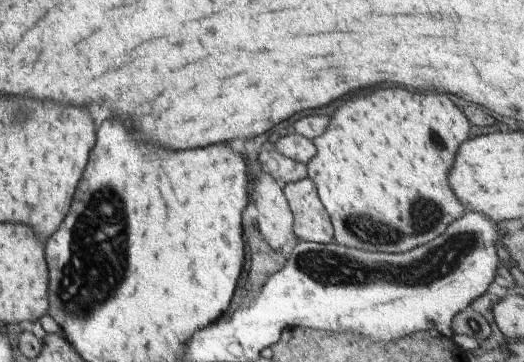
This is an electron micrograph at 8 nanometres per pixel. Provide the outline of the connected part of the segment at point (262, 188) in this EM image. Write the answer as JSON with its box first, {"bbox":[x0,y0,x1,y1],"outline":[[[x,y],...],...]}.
{"bbox":[251,170,294,250],"outline":[[[265,170],[254,180],[251,198],[258,229],[272,250],[280,250],[294,235],[294,214],[290,210],[284,190]]]}

